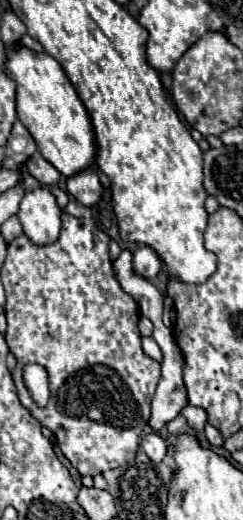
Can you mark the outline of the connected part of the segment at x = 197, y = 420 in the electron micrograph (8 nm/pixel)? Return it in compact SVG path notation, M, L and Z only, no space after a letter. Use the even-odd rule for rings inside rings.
M187 405L181 413L185 415L187 423L189 423L193 429L203 429L205 423L207 423L207 413L205 413L205 409L201 409L201 407Z

